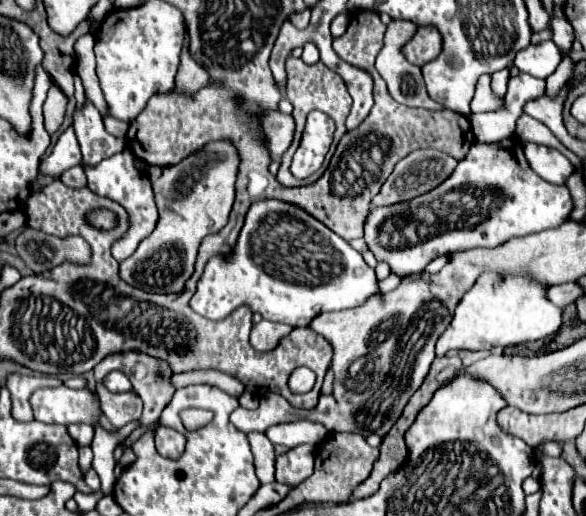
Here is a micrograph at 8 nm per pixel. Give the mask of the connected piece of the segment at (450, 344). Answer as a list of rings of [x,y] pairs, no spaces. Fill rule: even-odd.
[[[484,271],[474,287],[460,299],[450,327],[436,343],[436,357],[450,349],[486,351],[492,347],[508,347],[554,335],[562,325],[562,309],[546,297],[546,285],[524,275],[500,275]]]

